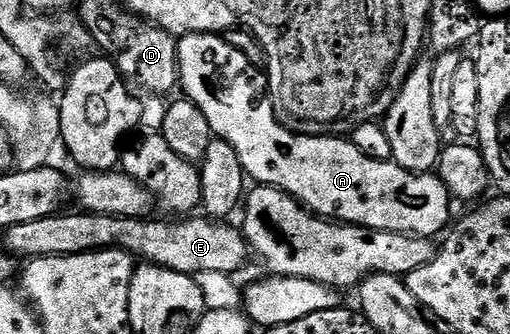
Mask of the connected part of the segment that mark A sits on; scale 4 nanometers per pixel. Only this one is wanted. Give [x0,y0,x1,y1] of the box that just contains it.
[177,32,451,238]

